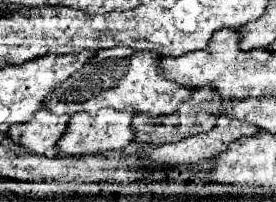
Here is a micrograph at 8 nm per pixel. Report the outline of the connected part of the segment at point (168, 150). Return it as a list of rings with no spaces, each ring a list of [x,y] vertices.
[[[219,116],[213,130],[189,136],[181,142],[163,144],[163,146],[141,146],[139,150],[145,152],[145,160],[155,162],[163,160],[163,164],[195,164],[201,160],[211,160],[231,140],[239,140],[239,136],[255,136],[255,128],[251,128],[243,120],[229,120],[227,116]]]

